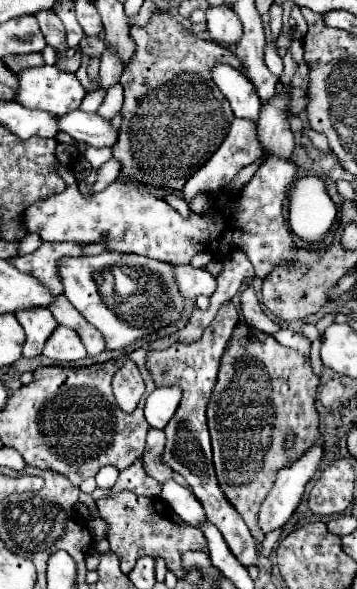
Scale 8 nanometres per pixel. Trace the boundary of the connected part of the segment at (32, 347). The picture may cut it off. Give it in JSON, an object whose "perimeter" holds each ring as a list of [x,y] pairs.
{"perimeter":[[[31,307],[31,311],[17,311],[17,321],[25,329],[25,357],[37,357],[43,351],[45,341],[55,331],[57,321],[53,319],[51,311],[45,307]]]}

